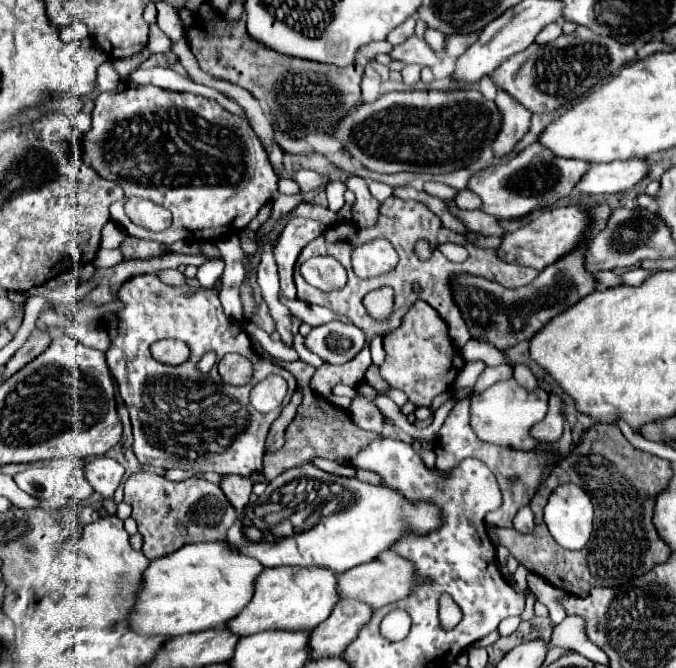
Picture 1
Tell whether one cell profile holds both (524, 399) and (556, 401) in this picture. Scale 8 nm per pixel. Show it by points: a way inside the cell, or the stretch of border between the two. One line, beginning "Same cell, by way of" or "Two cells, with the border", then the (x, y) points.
Two cells, with the border (540, 447), (539, 441), (537, 441), (531, 435), (530, 430), (538, 422), (541, 422), (546, 417), (549, 404), (549, 393)

